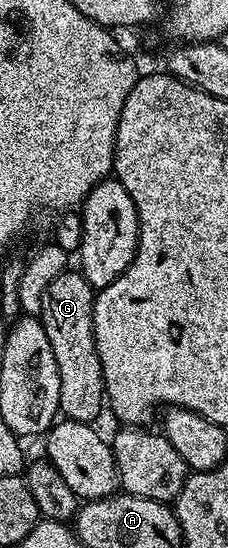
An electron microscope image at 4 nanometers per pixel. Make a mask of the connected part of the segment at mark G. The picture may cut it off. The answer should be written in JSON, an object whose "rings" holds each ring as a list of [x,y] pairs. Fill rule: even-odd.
{"rings":[[[66,270],[47,286],[42,296],[39,319],[43,330],[47,330],[51,350],[55,350],[55,366],[59,366],[59,412],[66,420],[96,421],[107,400],[99,350],[95,346],[94,295],[94,288],[80,271]]]}

